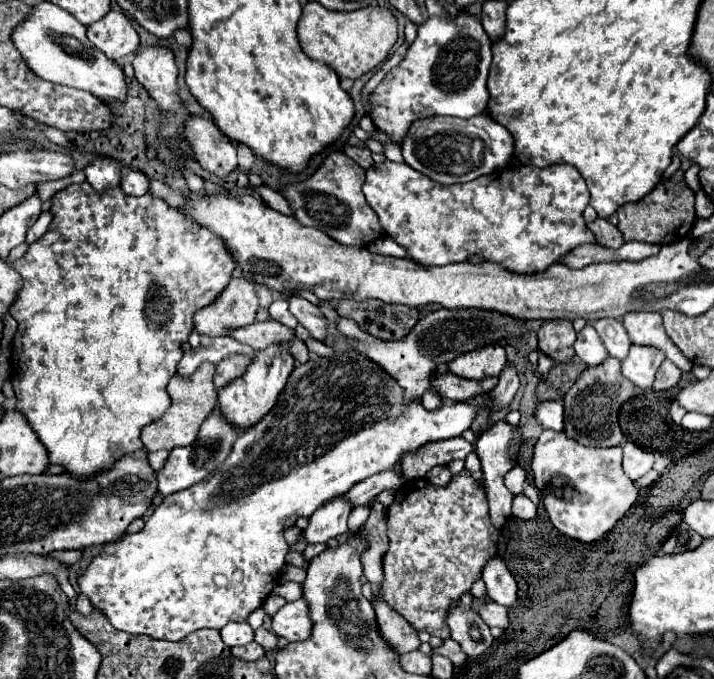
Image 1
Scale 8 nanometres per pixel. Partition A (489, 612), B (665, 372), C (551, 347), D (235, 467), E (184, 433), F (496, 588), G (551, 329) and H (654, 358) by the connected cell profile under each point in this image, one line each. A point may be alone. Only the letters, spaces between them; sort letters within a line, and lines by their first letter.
A
B
C G
D
E
F
H

